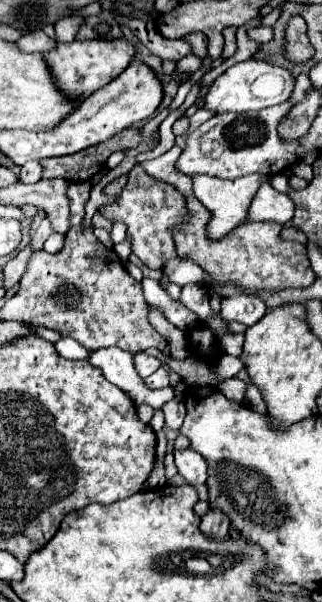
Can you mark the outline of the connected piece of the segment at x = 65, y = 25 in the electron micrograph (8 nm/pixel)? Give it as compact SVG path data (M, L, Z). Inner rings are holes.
M69 16L69 18L63 18L55 32L57 32L57 42L71 42L79 30L79 26L85 22L83 16Z

